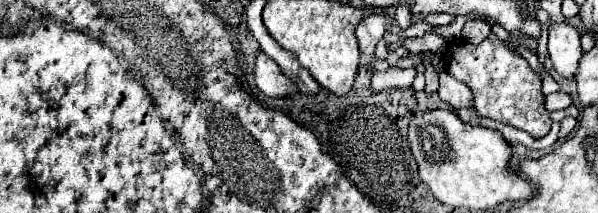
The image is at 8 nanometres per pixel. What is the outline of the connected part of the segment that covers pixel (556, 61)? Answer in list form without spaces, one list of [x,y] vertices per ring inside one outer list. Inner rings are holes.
[[[554,22],[548,32],[548,54],[560,76],[574,76],[582,56],[578,30],[566,22]]]

